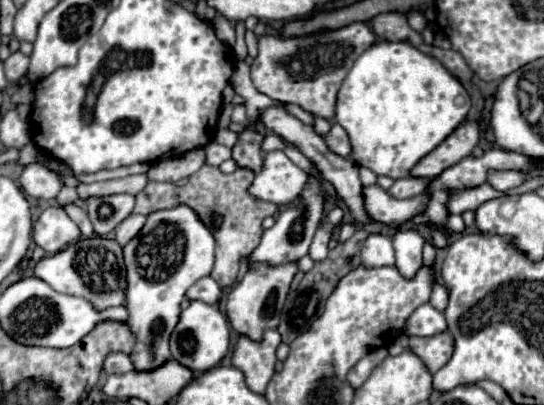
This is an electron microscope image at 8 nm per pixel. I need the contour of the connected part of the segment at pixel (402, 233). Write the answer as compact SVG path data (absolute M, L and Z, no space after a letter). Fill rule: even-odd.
M398 228L392 242L396 250L396 268L402 272L402 276L412 278L422 266L422 234L414 228Z

